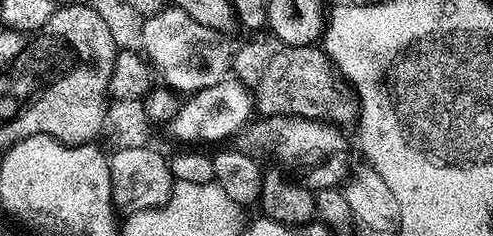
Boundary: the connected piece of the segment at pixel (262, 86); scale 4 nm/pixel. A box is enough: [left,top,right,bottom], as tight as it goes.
[232,38,358,130]

